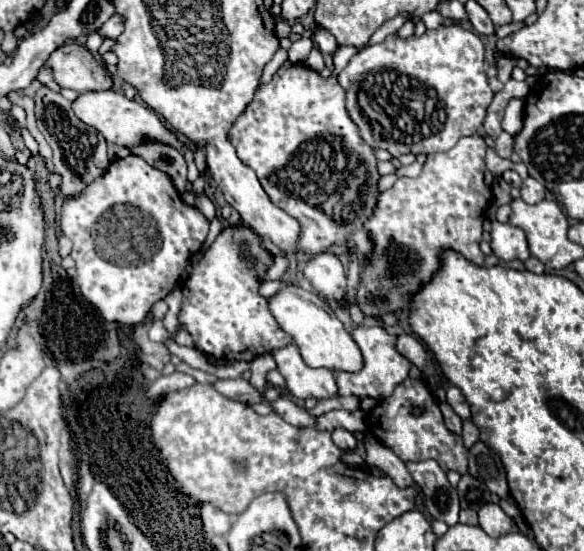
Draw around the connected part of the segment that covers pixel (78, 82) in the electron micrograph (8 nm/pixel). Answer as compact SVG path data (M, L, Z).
M66 44L56 48L48 62L54 80L62 88L72 88L76 92L88 92L88 90L112 90L114 80L108 76L106 68L98 64L88 48L78 44Z

